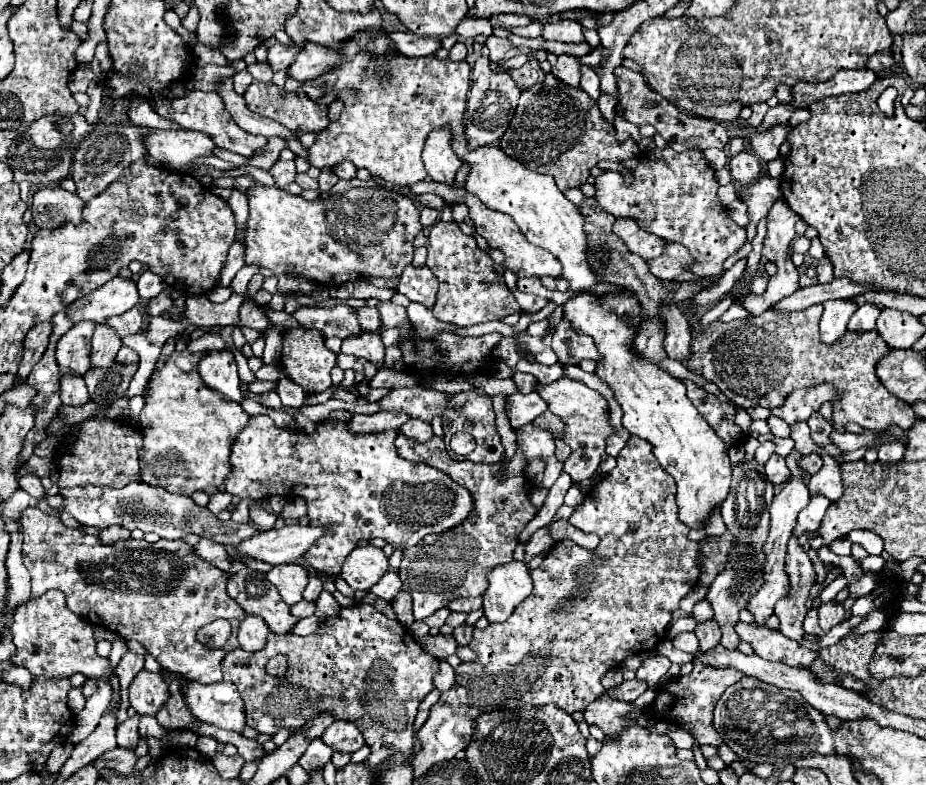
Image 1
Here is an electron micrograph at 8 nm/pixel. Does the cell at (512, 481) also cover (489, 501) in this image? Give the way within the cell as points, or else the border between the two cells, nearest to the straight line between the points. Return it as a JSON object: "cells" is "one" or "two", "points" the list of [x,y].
{"cells":"one","points":[[501,491]]}

